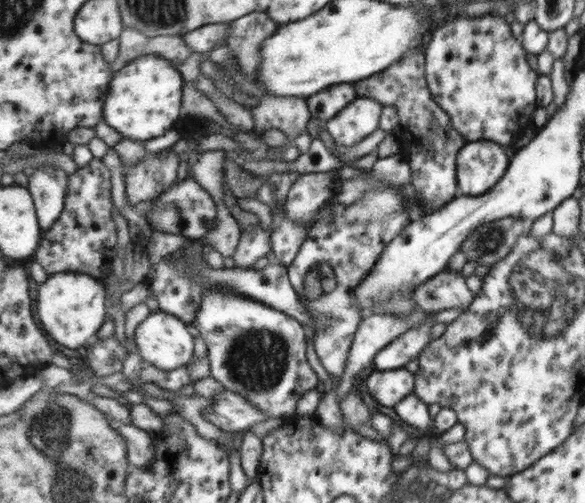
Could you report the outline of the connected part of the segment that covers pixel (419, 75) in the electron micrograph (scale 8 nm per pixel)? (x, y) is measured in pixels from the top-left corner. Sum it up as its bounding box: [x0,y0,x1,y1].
[354,45,468,215]

